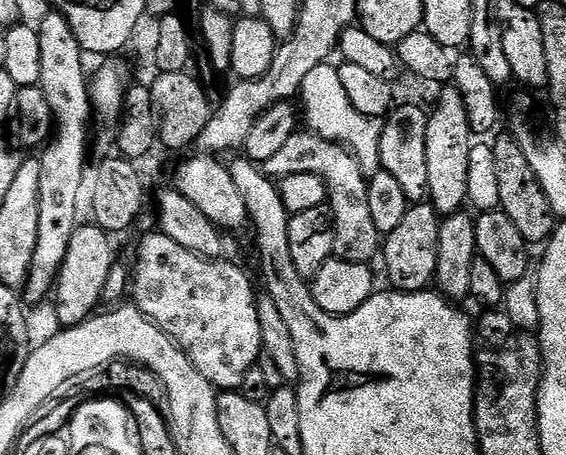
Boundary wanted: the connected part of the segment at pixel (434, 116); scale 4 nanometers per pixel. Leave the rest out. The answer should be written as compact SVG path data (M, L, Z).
M445 87L437 97L437 106L428 114L427 123L427 187L428 200L441 217L450 217L462 210L469 193L469 168L473 165L475 134L467 119L463 95L456 87Z

